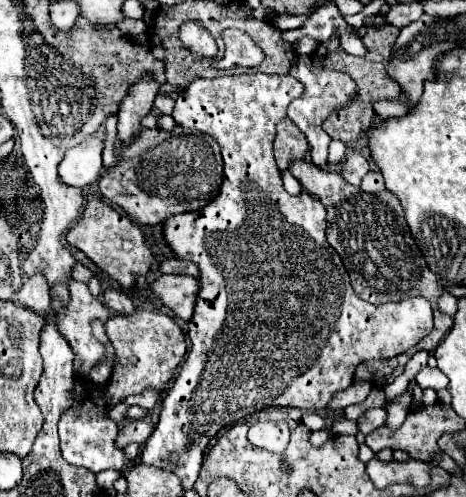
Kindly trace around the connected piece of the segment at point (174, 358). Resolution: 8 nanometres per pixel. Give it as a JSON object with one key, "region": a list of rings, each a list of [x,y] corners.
{"region":[[[138,309],[134,315],[112,315],[105,327],[110,342],[116,347],[116,363],[114,363],[112,375],[110,375],[108,383],[102,385],[102,387],[90,383],[88,379],[82,379],[82,377],[77,376],[74,389],[74,404],[62,414],[58,423],[58,434],[63,458],[68,463],[72,463],[72,465],[80,465],[80,467],[90,469],[92,473],[100,473],[100,471],[106,471],[106,469],[124,471],[126,467],[130,467],[130,461],[124,457],[124,451],[114,445],[116,435],[118,435],[118,427],[116,427],[114,421],[108,419],[108,413],[124,397],[138,395],[138,393],[142,393],[148,387],[164,391],[168,387],[170,379],[174,377],[176,367],[184,359],[184,353],[186,353],[186,341],[184,341],[182,329],[168,315],[162,315],[162,313],[140,311]]]}

